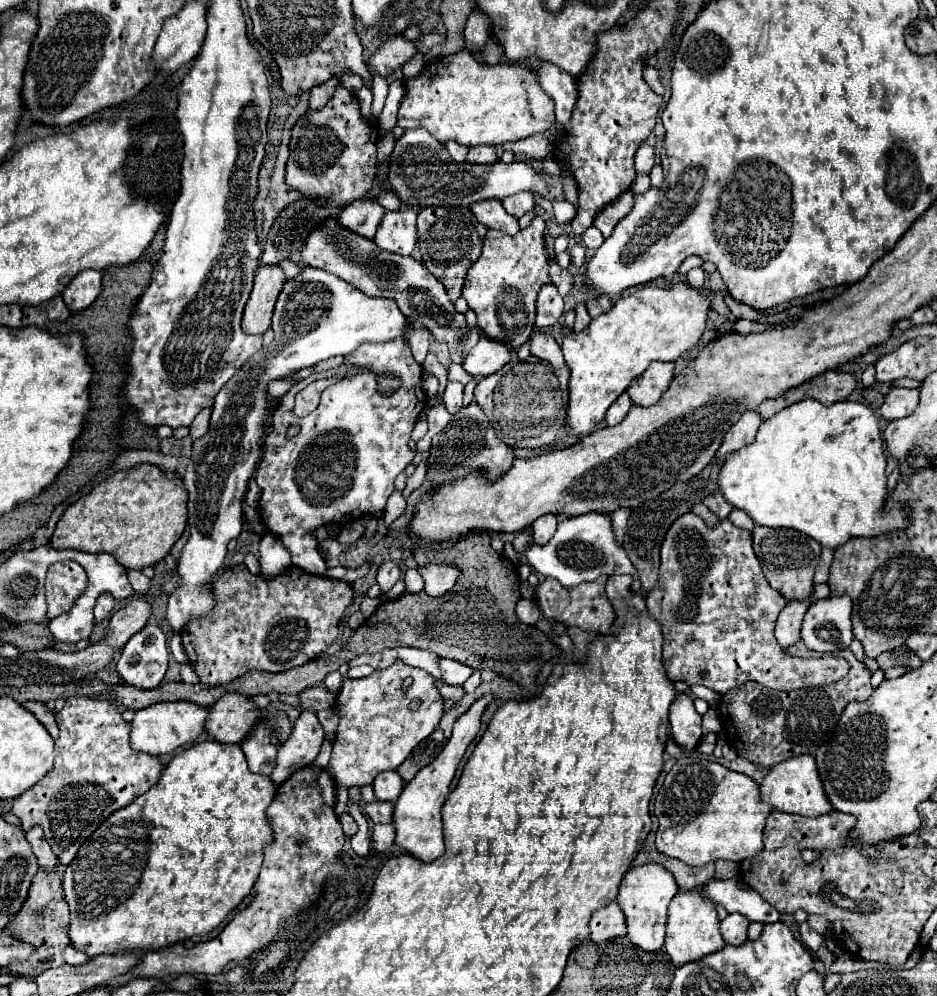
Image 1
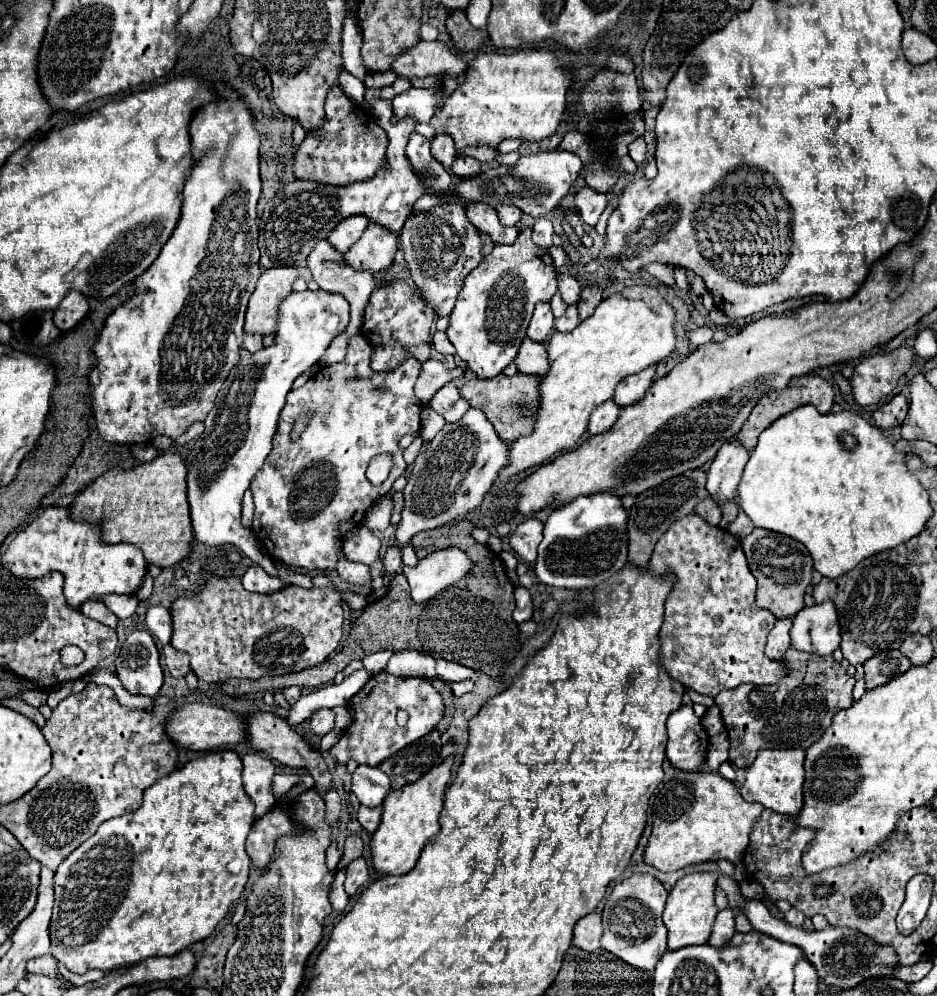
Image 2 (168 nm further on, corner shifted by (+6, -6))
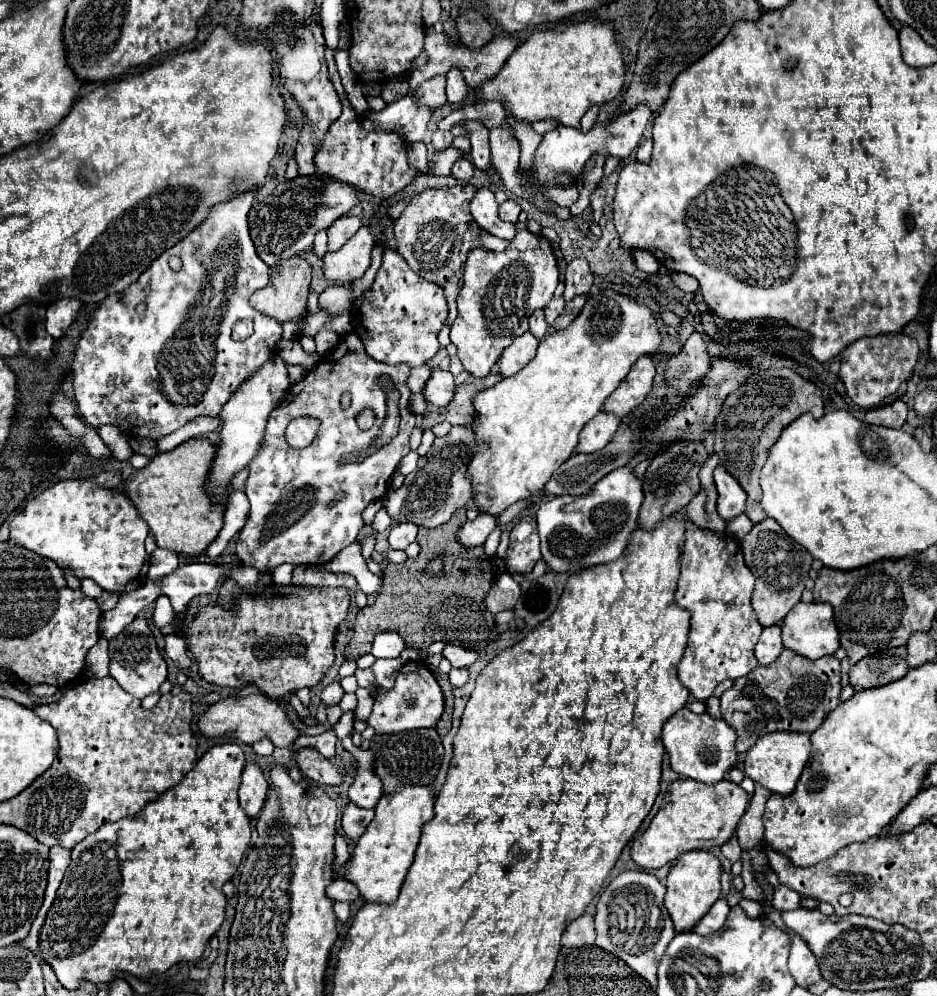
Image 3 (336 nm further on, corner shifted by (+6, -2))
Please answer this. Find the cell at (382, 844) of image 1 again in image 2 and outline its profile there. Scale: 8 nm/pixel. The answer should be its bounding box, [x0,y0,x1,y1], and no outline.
[345,859,369,895]

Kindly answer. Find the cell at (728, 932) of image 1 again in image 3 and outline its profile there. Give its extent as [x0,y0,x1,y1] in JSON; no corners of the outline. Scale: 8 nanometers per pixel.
[693,897,729,935]

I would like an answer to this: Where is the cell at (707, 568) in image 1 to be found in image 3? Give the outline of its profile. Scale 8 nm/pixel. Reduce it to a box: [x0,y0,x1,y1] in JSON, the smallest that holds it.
[675,521,763,701]

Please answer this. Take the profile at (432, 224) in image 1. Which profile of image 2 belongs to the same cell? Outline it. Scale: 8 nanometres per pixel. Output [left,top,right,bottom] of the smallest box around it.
[401,201,495,315]

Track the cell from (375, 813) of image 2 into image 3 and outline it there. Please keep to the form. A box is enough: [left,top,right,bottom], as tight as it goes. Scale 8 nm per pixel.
[341,803,373,841]

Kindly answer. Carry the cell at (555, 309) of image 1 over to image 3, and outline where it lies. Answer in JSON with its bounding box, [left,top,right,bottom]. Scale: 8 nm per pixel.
[529,309,549,339]

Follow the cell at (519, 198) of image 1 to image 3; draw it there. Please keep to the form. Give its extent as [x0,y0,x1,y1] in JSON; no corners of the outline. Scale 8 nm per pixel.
[499,199,521,223]

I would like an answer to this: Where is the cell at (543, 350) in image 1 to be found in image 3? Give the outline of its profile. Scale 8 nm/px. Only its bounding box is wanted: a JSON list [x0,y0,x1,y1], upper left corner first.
[499,331,539,377]

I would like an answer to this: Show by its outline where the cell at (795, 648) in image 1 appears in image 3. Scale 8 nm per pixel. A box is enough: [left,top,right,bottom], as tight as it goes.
[721,649,839,753]

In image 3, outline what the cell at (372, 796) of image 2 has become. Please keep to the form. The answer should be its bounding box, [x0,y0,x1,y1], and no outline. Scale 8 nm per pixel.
[342,735,383,809]

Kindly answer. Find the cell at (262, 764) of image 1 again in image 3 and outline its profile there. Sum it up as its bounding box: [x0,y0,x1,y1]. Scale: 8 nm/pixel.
[239,763,269,819]

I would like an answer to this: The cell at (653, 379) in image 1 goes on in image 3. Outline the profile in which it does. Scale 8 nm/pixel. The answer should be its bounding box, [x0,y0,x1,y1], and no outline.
[603,355,655,417]

